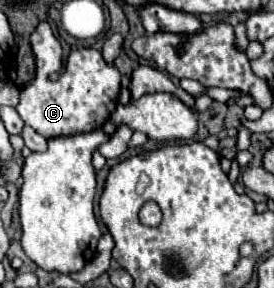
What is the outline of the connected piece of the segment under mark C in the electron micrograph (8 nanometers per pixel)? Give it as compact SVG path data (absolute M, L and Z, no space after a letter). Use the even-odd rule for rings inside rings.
M41 22L29 38L31 50L37 62L37 76L21 90L21 100L17 106L19 116L27 126L43 134L45 138L73 136L99 130L117 106L121 74L115 66L105 64L99 50L81 48L73 50L61 68L61 44L55 38L51 26ZM57 74L57 78L49 78ZM83 114L83 116L81 116Z

